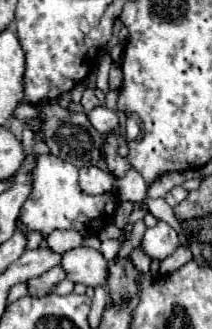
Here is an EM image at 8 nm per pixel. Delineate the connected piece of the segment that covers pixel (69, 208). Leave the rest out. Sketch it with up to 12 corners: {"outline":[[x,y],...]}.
{"outline":[[37,154],[19,222],[99,234],[113,222],[113,192],[85,194],[79,170]]}

